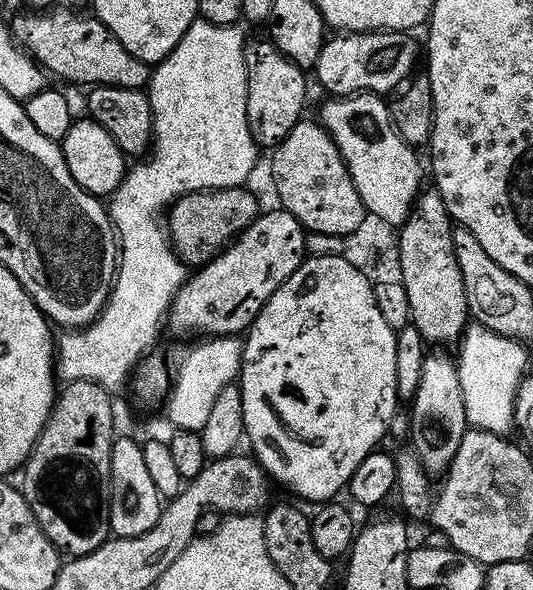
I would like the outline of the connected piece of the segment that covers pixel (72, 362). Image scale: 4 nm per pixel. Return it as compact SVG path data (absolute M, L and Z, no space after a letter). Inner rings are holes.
M198 19L191 23L191 27L187 27L187 31L183 35L183 39L175 46L175 48L166 55L161 61L156 62L155 68L152 70L151 76L149 78L149 83L147 86L147 92L149 94L149 102L151 103L151 111L153 112L153 143L152 146L144 159L138 160L136 162L137 165L128 170L126 172L125 177L121 180L121 185L119 188L112 193L112 195L108 198L107 201L107 212L109 215L109 220L113 222L114 230L119 234L119 264L117 266L117 276L113 279L113 289L109 293L109 300L105 302L104 309L101 310L101 314L97 316L97 320L93 322L92 325L86 325L84 327L74 328L72 331L65 331L62 335L60 334L59 340L55 345L55 369L58 374L61 373L65 376L64 380L66 382L71 381L94 381L95 383L99 383L100 385L105 386L106 389L110 391L116 391L117 388L120 387L121 384L128 382L130 380L131 374L134 369L137 367L137 362L141 360L142 357L146 356L150 352L149 349L153 344L157 341L157 332L160 331L161 325L163 329L163 322L166 320L167 314L169 312L169 304L173 302L173 297L181 290L181 285L185 281L187 276L187 266L182 263L181 260L177 257L177 254L174 253L172 245L169 243L169 235L166 229L166 226L163 224L163 214L168 210L169 206L173 204L177 198L182 197L183 195L187 195L188 193L194 193L195 191L199 191L200 189L230 189L231 187L235 187L236 185L244 186L246 184L245 181L249 176L253 173L253 168L257 165L257 153L259 154L259 146L253 141L253 136L251 135L251 131L247 127L247 75L245 74L245 46L247 44L247 37L244 37L241 34L242 26L240 24L236 25L216 25L215 23L211 23L210 21L204 19Z

